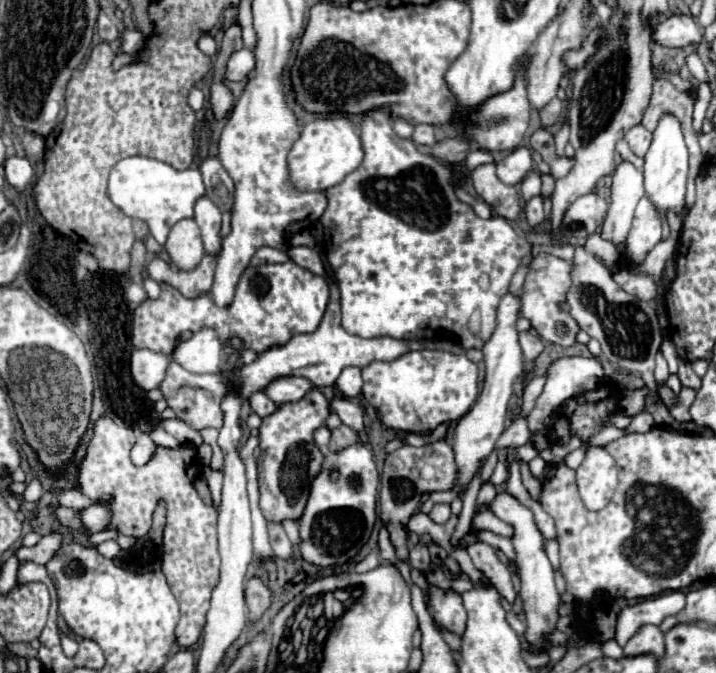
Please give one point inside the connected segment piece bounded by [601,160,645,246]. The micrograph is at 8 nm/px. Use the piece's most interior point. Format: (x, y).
(627, 188)

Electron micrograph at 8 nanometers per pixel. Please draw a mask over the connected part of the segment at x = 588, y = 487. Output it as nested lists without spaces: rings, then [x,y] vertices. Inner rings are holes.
[[[599,446],[589,448],[583,464],[577,468],[577,486],[589,510],[601,510],[617,488],[615,460]]]

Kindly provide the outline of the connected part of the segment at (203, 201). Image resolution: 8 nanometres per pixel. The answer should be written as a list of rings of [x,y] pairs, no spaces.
[[[201,196],[195,202],[193,218],[201,228],[205,252],[213,252],[213,256],[217,256],[217,248],[221,248],[221,238],[219,238],[221,212],[219,212],[219,208],[207,196]]]

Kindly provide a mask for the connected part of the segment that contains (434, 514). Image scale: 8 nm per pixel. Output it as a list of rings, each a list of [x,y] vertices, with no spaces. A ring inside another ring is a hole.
[[[435,504],[429,512],[429,518],[437,524],[445,524],[451,518],[451,504]]]

